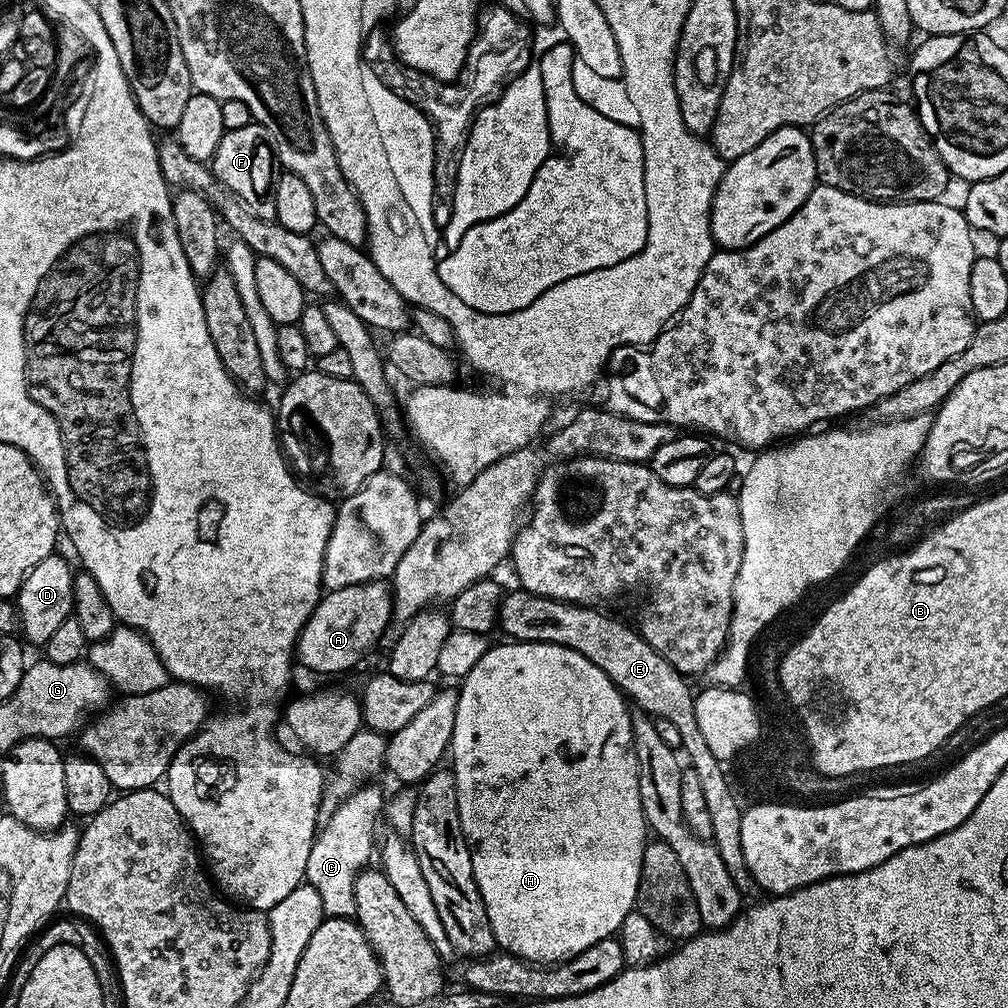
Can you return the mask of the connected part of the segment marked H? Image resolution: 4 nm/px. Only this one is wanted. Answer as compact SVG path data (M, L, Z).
M504 643L508 644L489 647L488 652L482 654L478 666L474 666L474 670L463 677L461 684L464 685L459 685L454 734L450 745L450 771L456 775L462 834L468 843L474 878L482 894L496 943L503 951L513 952L531 964L547 966L560 964L582 954L582 950L594 946L594 942L615 937L626 914L636 908L642 854L646 843L646 825L640 797L640 767L632 741L629 701L605 672L598 670L598 666L594 666L594 662L582 654L557 644Z

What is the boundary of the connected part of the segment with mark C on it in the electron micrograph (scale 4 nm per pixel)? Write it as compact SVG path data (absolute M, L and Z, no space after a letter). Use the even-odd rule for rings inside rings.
M369 782L354 791L340 804L327 823L325 823L316 835L311 846L309 861L306 862L305 881L314 886L321 895L325 917L353 917L356 913L354 906L354 882L357 874L362 872L371 863L371 856L376 850L376 838L373 834L376 830L376 814L381 815L386 805L386 796L383 796L381 788L376 782Z

